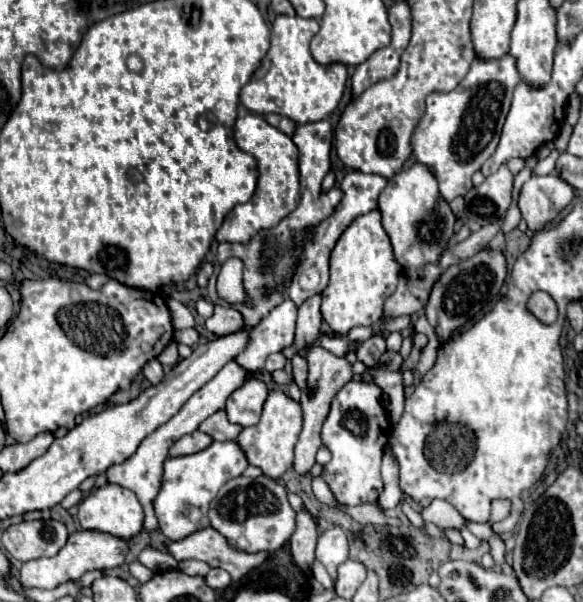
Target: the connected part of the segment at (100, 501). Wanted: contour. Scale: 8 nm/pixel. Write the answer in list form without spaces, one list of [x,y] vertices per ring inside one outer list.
[[[105,484],[97,488],[93,494],[83,498],[83,502],[79,504],[79,524],[83,530],[105,532],[127,542],[133,540],[143,530],[143,518],[145,518],[143,506],[139,504],[137,496],[131,490],[121,488],[117,484]]]

